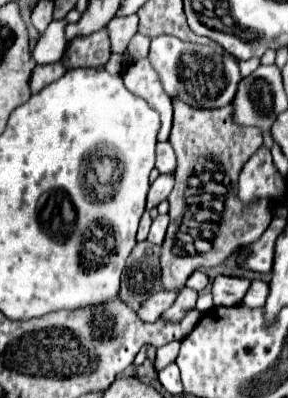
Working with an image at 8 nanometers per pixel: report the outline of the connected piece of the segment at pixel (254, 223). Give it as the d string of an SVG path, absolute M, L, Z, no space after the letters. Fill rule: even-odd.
M180 99L174 101L174 125L170 143L178 157L176 185L168 197L170 225L160 253L160 279L164 289L180 291L186 279L206 267L216 267L238 247L254 243L272 221L268 201L244 205L236 195L238 173L246 159L262 145L258 127L242 127L232 121L232 107L196 109ZM270 209L270 211L268 211ZM270 215L270 217L268 217ZM188 231L202 231L198 237Z

